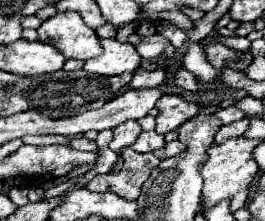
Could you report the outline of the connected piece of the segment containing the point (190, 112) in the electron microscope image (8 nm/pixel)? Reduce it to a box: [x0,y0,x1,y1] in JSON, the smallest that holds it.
[155,94,205,134]

